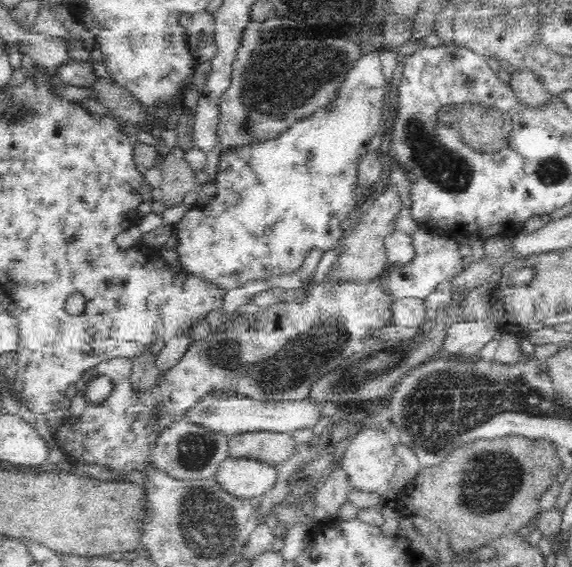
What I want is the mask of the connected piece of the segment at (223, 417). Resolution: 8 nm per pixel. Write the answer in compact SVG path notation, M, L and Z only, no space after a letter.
M204 395L187 411L186 420L229 437L254 430L294 433L297 429L312 429L319 420L320 408L321 402L310 397L291 402L272 402L255 401L237 395Z

